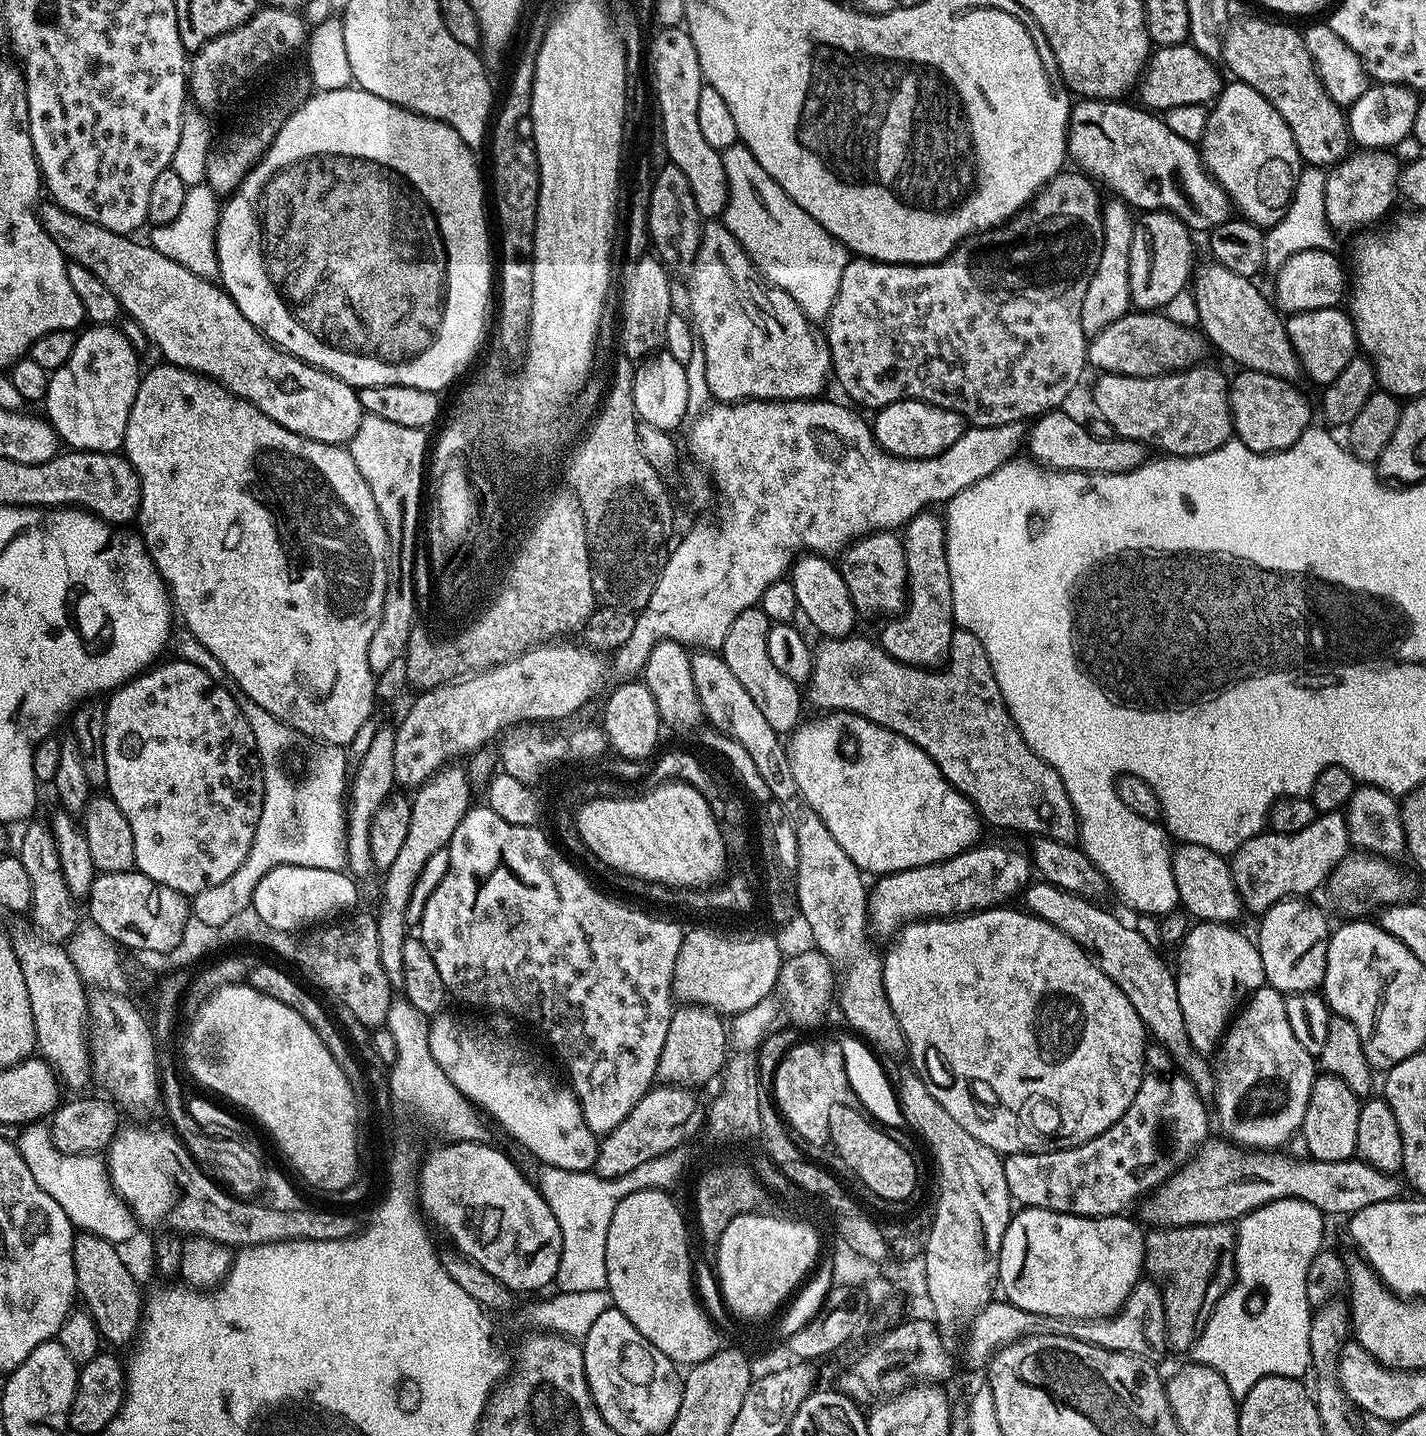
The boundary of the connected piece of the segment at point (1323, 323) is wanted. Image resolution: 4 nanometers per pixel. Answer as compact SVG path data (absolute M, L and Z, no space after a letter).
M1339 307L1319 308L1313 312L1297 312L1289 320L1292 321L1286 324L1286 331L1299 371L1320 386L1332 384L1353 359L1358 346L1347 311Z

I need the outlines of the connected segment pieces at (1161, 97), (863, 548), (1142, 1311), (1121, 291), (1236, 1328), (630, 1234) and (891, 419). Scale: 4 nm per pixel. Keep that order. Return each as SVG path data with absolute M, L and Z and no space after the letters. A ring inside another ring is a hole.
M1190 44L1159 47L1153 53L1140 84L1143 102L1160 112L1174 106L1211 103L1219 97L1224 85L1224 78L1213 64L1209 57Z
M875 531L844 548L839 557L838 567L848 584L857 613L876 616L885 612L888 618L903 613L908 603L908 566L905 545L895 538L891 531Z
M1141 1279L1127 1298L1127 1302L1114 1316L1106 1319L1088 1319L1075 1321L1070 1334L1079 1340L1102 1346L1104 1349L1116 1349L1119 1352L1133 1353L1143 1360L1160 1359L1167 1353L1167 1328L1160 1324L1160 1300L1154 1290L1151 1279Z
M1119 199L1103 205L1104 209L1104 249L1100 255L1099 266L1090 278L1090 286L1086 286L1086 298L1082 298L1082 316L1080 322L1085 333L1095 334L1110 326L1115 320L1127 315L1130 310L1130 250L1134 233L1132 233L1133 209Z
M1288 1197L1286 1199L1277 1199L1266 1205L1250 1211L1245 1216L1240 1217L1236 1224L1236 1246L1234 1248L1234 1266L1235 1266L1235 1281L1227 1292L1221 1297L1215 1304L1210 1317L1203 1325L1203 1332L1197 1337L1195 1344L1190 1349L1191 1359L1197 1364L1205 1364L1210 1366L1214 1370L1218 1370L1218 1374L1222 1374L1222 1378L1226 1382L1226 1386L1230 1386L1230 1394L1237 1398L1246 1397L1251 1393L1252 1388L1255 1387L1260 1380L1266 1380L1273 1376L1291 1376L1293 1378L1303 1377L1303 1372L1309 1371L1312 1355L1310 1354L1310 1346L1308 1345L1308 1324L1305 1321L1300 1321L1298 1317L1292 1316L1292 1308L1288 1305L1288 1300L1284 1296L1298 1296L1298 1298L1304 1298L1307 1294L1307 1276L1310 1265L1312 1264L1315 1256L1321 1252L1324 1243L1324 1221L1326 1221L1325 1215L1319 1211L1314 1205L1302 1201L1301 1199ZM1276 1224L1281 1229L1282 1239L1278 1244L1282 1249L1276 1248Z
M664 1190L631 1192L628 1197L624 1197L618 1202L617 1209L614 1210L613 1217L610 1218L609 1233L606 1234L607 1289L608 1293L612 1295L613 1305L622 1314L626 1314L626 1318L630 1318L630 1322L634 1322L634 1326L638 1330L638 1334L642 1334L642 1338L646 1338L655 1348L662 1350L662 1354L669 1356L673 1364L677 1366L691 1366L702 1362L706 1358L710 1358L715 1352L719 1352L722 1347L722 1341L720 1341L719 1334L716 1333L715 1326L712 1325L713 1317L705 1311L698 1299L697 1289L694 1287L694 1267L692 1268L692 1260L688 1257L688 1236L684 1233L683 1226L668 1213L672 1208L672 1200L666 1193L667 1191Z
M894 400L879 409L874 419L877 442L892 456L902 456L909 461L923 462L929 456L942 454L966 429L966 422L952 408L939 408L936 402L923 400Z

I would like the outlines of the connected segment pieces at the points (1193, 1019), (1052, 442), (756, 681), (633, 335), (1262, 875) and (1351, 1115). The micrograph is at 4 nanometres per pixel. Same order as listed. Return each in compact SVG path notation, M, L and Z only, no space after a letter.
M1196 922L1192 929L1184 936L1184 941L1180 944L1180 949L1176 952L1176 973L1174 979L1176 982L1176 989L1178 990L1178 1002L1181 1007L1182 1014L1185 1018L1185 1026L1188 1028L1188 1038L1191 1040L1193 1047L1197 1050L1206 1050L1212 1043L1221 1039L1222 1033L1229 1027L1230 1021L1233 1019L1234 1013L1241 1007L1242 1001L1249 994L1256 991L1257 988L1265 987L1266 981L1264 979L1264 971L1262 970L1262 960L1260 958L1260 949L1255 943L1252 944L1240 932L1235 932L1235 927L1229 926L1224 922Z
M1049 410L1043 413L1033 424L1036 425L1030 428L1026 436L1026 452L1028 448L1029 454L1032 455L1029 457L1045 468L1076 472L1129 472L1146 463L1150 456L1149 449L1139 440L1131 440L1115 434L1109 435L1109 440L1099 440L1098 437L1091 436L1074 417L1067 416L1064 410Z
M760 606L742 610L726 630L722 649L722 659L730 674L742 682L746 694L754 700L754 705L765 715L766 720L774 727L781 725L798 706L801 689L774 662L770 660L770 650L766 648L770 621Z
M645 254L631 265L632 273L629 274L628 281L624 284L622 327L618 332L618 348L633 362L639 362L653 355L661 347L664 327L674 310L672 292L668 289L668 272L663 266L665 267L655 255Z
M1339 810L1317 815L1313 824L1297 832L1264 830L1261 836L1250 837L1240 849L1237 847L1231 853L1232 862L1230 858L1232 882L1241 905L1247 911L1249 908L1252 912L1263 914L1280 901L1299 893L1296 891L1307 882L1311 872L1320 877L1331 872L1338 857L1345 851L1343 848L1348 834L1350 836L1350 827L1345 813Z
M1317 1075L1312 1084L1310 1098L1304 1115L1302 1137L1317 1160L1343 1162L1353 1159L1356 1153L1356 1131L1362 1107L1361 1097L1357 1096L1355 1087L1347 1084L1340 1076Z

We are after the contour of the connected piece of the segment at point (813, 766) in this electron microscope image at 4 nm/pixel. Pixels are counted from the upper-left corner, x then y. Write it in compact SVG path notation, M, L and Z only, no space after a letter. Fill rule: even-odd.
M843 710L820 714L817 720L803 721L799 727L800 740L796 740L796 752L792 752L789 762L793 776L800 776L797 790L816 788L816 784L808 784L808 780L820 780L820 784L824 784L824 788L820 788L820 796L824 796L826 830L861 873L887 874L934 864L937 860L946 860L965 852L981 839L982 820L974 814L971 800L943 776L935 760L931 760L918 745L902 734ZM847 732L852 735L852 744L856 747L853 756L844 753L844 735Z

